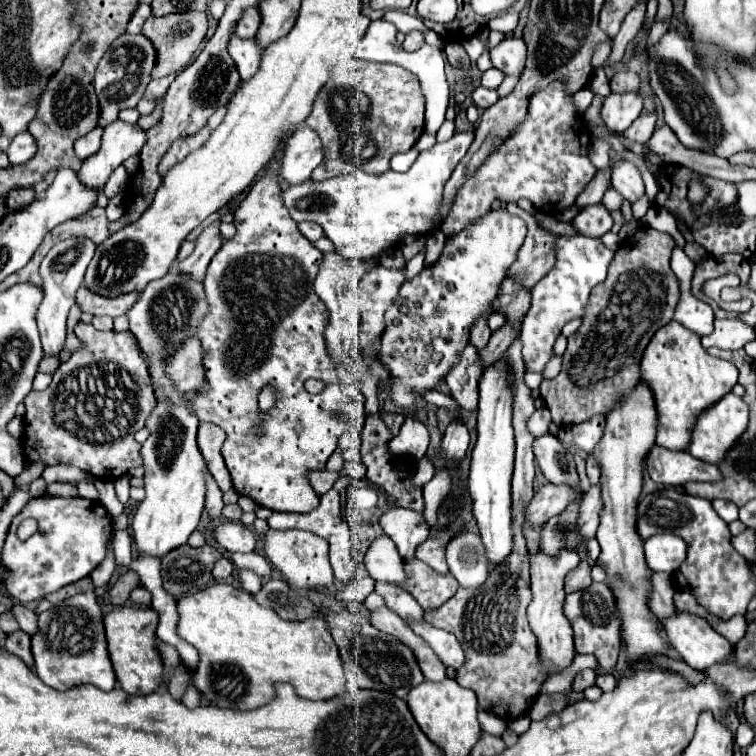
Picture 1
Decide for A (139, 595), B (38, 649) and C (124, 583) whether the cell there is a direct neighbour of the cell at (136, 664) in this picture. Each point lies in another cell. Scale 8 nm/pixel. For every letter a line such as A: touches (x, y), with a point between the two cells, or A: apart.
A: touches (137, 605)
B: touches (108, 652)
C: touches (120, 605)

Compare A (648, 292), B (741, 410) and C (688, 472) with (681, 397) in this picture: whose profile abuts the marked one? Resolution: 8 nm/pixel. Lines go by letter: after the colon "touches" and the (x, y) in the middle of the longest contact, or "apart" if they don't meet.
A: touches (647, 345)
B: touches (700, 412)
C: touches (669, 447)

